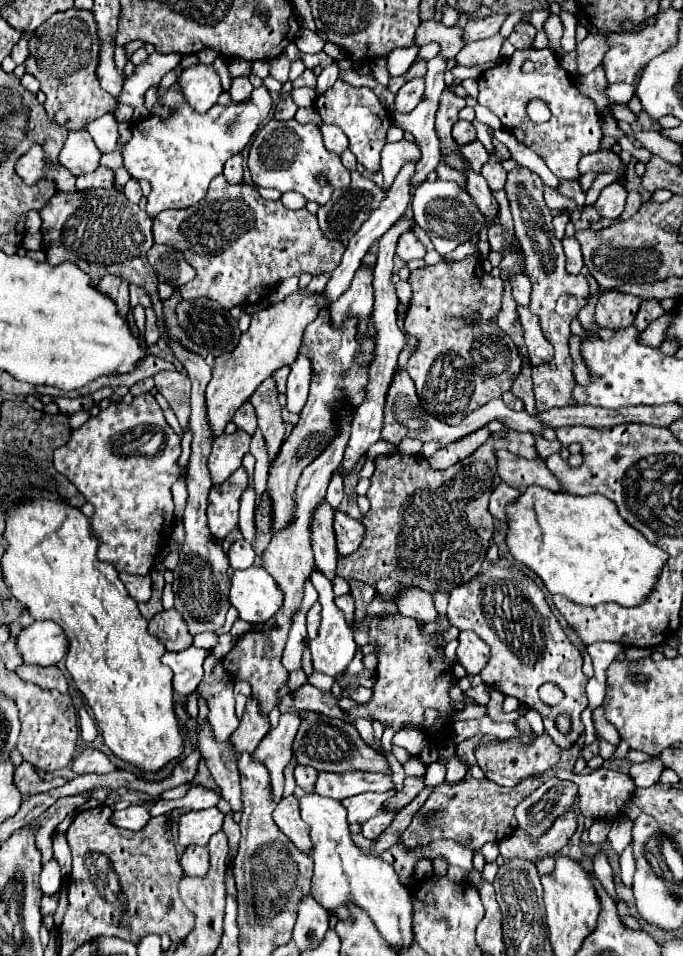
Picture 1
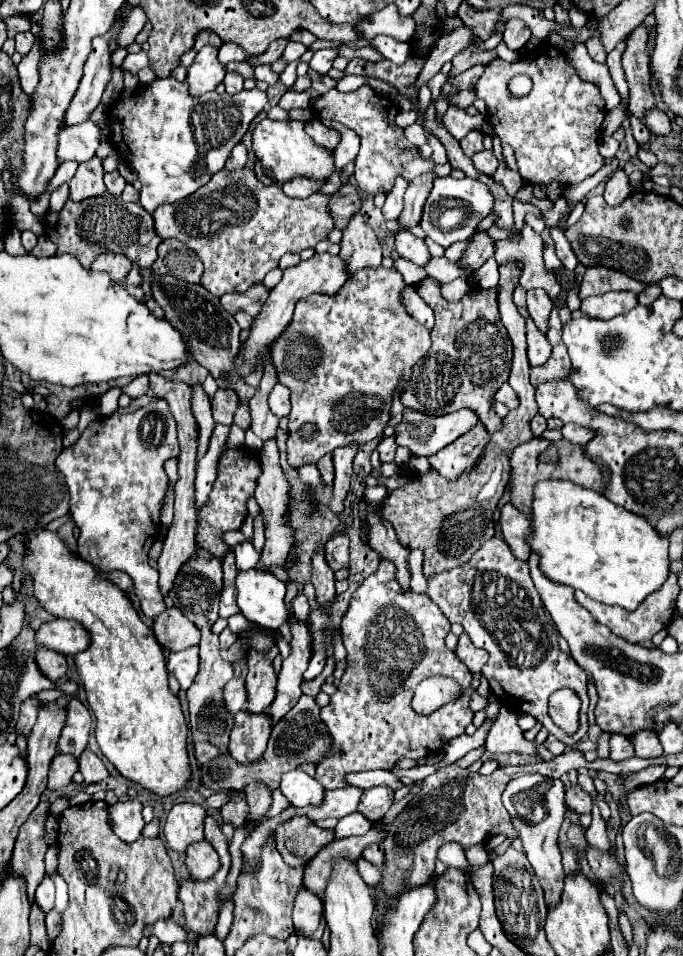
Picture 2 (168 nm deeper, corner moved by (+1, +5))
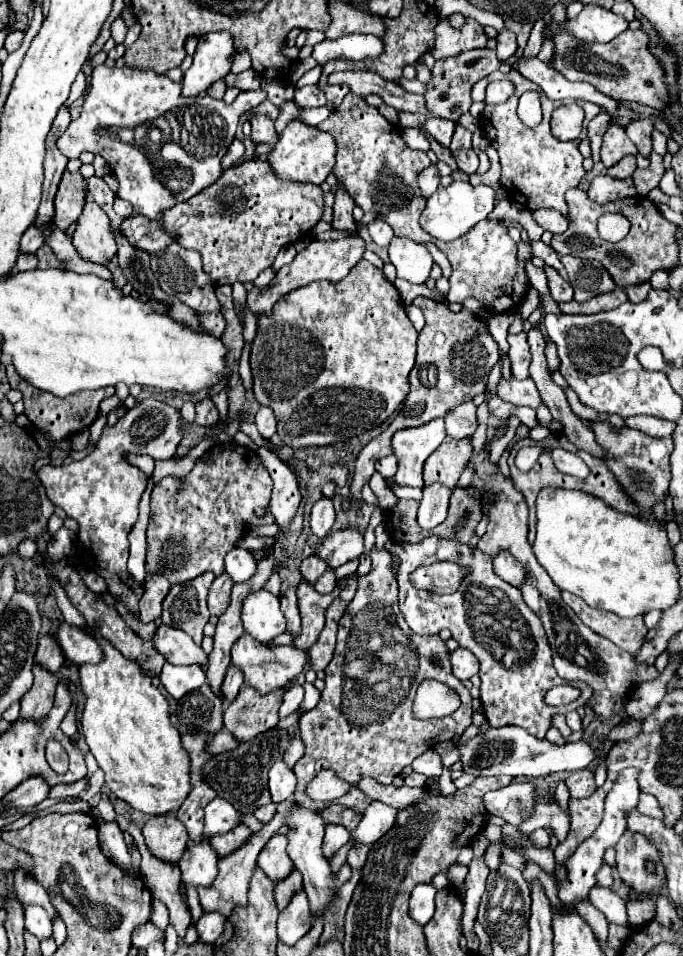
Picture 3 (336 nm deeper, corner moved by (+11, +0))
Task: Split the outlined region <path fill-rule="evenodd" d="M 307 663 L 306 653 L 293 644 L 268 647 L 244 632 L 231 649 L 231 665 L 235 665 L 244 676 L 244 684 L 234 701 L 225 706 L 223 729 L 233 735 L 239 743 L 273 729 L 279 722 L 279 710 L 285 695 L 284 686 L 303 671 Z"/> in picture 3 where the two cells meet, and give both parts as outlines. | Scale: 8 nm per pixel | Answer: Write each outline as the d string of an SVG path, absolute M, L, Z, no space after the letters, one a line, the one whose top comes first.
M246 632L237 639L231 649L231 665L240 669L241 676L244 676L244 684L252 688L253 692L257 692L259 696L267 696L278 688L284 688L303 671L306 663L305 650L298 649L293 644L268 647L247 635Z
M243 684L234 701L225 706L223 729L228 730L239 743L250 742L278 725L284 695L285 689L278 688L267 696L259 696Z

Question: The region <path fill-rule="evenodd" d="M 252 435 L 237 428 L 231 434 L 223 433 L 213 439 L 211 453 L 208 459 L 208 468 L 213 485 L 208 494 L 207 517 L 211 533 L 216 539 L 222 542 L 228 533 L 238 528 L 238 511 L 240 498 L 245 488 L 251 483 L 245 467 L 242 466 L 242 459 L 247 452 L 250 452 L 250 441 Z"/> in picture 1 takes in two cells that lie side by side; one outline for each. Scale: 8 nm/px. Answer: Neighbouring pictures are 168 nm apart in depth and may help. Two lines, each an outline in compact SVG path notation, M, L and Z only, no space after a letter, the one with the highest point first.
M237 428L231 434L223 433L213 439L208 468L212 483L220 485L242 466L242 459L250 452L252 435Z
M241 466L225 482L211 486L208 494L208 525L218 541L222 542L228 533L238 528L241 494L251 481L245 467Z

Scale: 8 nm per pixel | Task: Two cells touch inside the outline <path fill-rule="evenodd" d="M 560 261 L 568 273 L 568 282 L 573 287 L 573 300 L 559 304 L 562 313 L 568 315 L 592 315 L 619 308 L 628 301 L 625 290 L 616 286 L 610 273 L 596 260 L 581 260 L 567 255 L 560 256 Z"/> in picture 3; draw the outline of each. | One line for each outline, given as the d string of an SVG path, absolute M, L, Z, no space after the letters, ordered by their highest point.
M567 255L560 256L560 261L573 287L573 300L585 302L617 289L614 279L599 261L581 260Z
M617 287L611 293L604 293L603 295L593 297L589 301L567 301L567 303L559 304L559 308L562 310L562 313L568 315L592 315L619 308L626 301L628 301L628 297L625 290Z

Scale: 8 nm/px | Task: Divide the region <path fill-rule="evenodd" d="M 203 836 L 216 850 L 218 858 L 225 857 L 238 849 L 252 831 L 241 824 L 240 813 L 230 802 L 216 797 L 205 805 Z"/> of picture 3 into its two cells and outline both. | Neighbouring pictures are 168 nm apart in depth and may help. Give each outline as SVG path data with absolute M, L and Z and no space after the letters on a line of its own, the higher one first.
M216 797L205 805L205 821L203 836L209 840L211 836L227 833L233 826L241 822L240 813L230 802Z
M240 823L233 826L227 833L211 836L209 842L212 848L216 850L218 858L221 858L233 853L250 835L252 835L252 831L246 825Z

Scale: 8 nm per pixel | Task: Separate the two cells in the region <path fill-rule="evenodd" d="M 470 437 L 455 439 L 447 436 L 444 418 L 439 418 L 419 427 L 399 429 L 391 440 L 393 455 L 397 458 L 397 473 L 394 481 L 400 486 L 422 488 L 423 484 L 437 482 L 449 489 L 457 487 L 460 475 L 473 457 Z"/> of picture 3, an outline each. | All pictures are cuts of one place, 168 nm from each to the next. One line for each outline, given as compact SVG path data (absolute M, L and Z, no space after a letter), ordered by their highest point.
M444 418L396 431L391 440L393 455L397 458L394 481L399 486L422 488L424 463L443 445L446 437Z
M447 436L443 445L428 456L423 466L423 484L437 482L449 489L457 487L460 475L473 457L470 437L455 439Z

